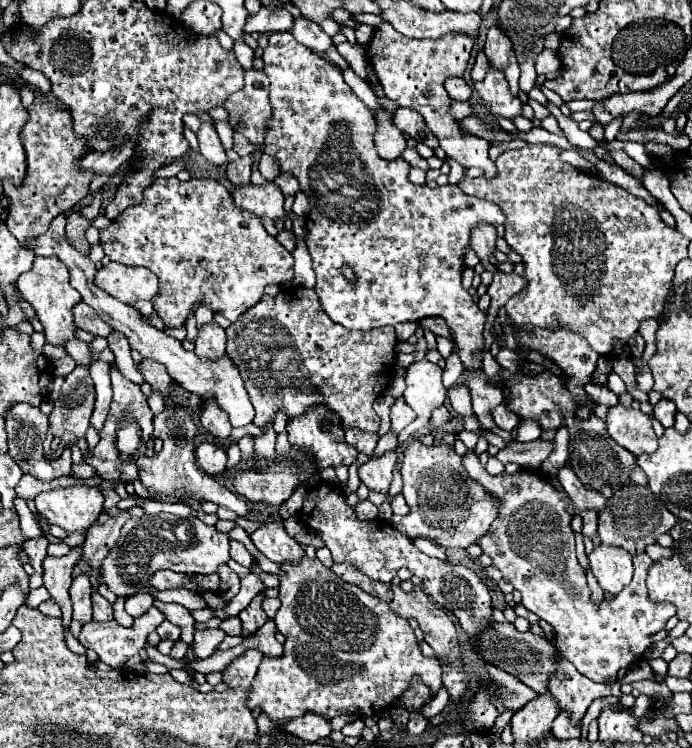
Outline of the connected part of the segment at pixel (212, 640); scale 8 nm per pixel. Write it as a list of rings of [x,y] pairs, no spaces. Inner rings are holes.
[[[215,627],[215,629],[197,629],[195,631],[195,641],[193,641],[195,655],[199,659],[213,655],[223,639],[225,639],[225,633],[219,627]]]

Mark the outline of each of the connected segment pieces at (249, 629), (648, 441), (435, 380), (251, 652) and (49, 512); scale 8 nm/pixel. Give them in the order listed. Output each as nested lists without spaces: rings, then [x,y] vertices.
[[[261,591],[261,593],[257,593],[257,595],[253,597],[253,601],[249,603],[249,607],[245,607],[245,609],[239,613],[239,619],[243,621],[243,637],[249,635],[249,633],[253,633],[253,631],[257,631],[257,629],[267,621],[265,611],[261,609],[263,599],[265,599],[265,593]]]
[[[623,405],[611,407],[607,415],[609,435],[633,455],[657,451],[657,435],[651,427],[651,419],[637,409]]]
[[[419,361],[407,367],[407,389],[403,397],[407,405],[417,413],[417,419],[399,433],[397,447],[405,443],[405,435],[423,435],[427,431],[431,411],[445,405],[447,389],[441,383],[441,375],[441,367],[429,361]]]
[[[247,649],[241,657],[237,657],[225,671],[223,671],[223,681],[229,685],[229,687],[241,687],[241,689],[249,689],[253,679],[255,679],[255,673],[257,673],[257,667],[261,663],[265,655],[259,651],[259,649]]]
[[[73,485],[59,487],[35,497],[39,515],[53,525],[59,525],[67,533],[85,533],[99,517],[103,509],[103,493],[99,487]]]

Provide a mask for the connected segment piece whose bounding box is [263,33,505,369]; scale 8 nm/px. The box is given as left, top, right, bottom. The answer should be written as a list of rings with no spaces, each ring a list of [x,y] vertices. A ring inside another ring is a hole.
[[[291,33],[269,35],[269,47],[263,53],[263,61],[263,71],[271,81],[269,101],[273,105],[273,115],[267,121],[265,153],[279,161],[281,171],[291,173],[299,181],[301,191],[311,203],[305,243],[317,275],[315,291],[325,313],[347,329],[363,331],[405,321],[417,323],[423,317],[443,317],[455,333],[465,369],[481,369],[481,357],[473,355],[483,351],[485,313],[479,311],[471,295],[461,287],[463,255],[469,247],[471,231],[477,225],[489,223],[499,227],[505,223],[501,207],[465,195],[459,185],[437,189],[429,189],[427,185],[417,187],[409,181],[411,165],[403,157],[395,161],[381,159],[373,145],[373,135],[377,131],[373,113],[345,83],[339,67],[297,43]],[[343,265],[355,271],[355,281],[349,281],[341,273]]]

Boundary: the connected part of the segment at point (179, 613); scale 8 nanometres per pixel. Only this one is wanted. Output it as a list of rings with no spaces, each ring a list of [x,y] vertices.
[[[155,601],[155,605],[163,611],[167,621],[175,623],[181,629],[181,641],[191,643],[193,641],[193,625],[195,625],[195,619],[193,619],[191,611],[185,609],[185,607],[165,607],[159,601]]]

